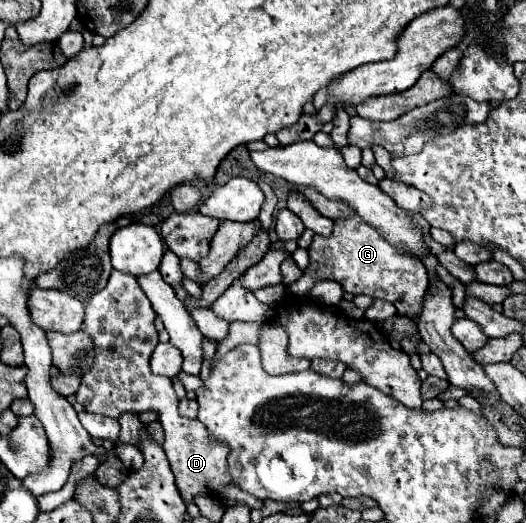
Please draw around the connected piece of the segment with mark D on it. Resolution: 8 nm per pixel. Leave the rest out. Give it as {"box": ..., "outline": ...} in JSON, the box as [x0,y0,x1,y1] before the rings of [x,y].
{"box":[76,270,232,502],"outline":[[[114,270],[106,288],[94,294],[86,304],[86,320],[82,330],[94,342],[94,364],[82,376],[76,400],[88,412],[110,418],[120,418],[124,412],[140,414],[154,410],[166,434],[164,452],[176,476],[176,486],[182,498],[192,502],[196,494],[218,496],[218,488],[232,482],[226,464],[228,448],[208,440],[208,430],[198,420],[182,418],[178,414],[178,396],[172,388],[172,380],[168,376],[156,376],[150,370],[150,356],[158,344],[154,318],[156,312],[146,300],[146,294],[136,278]]]}

